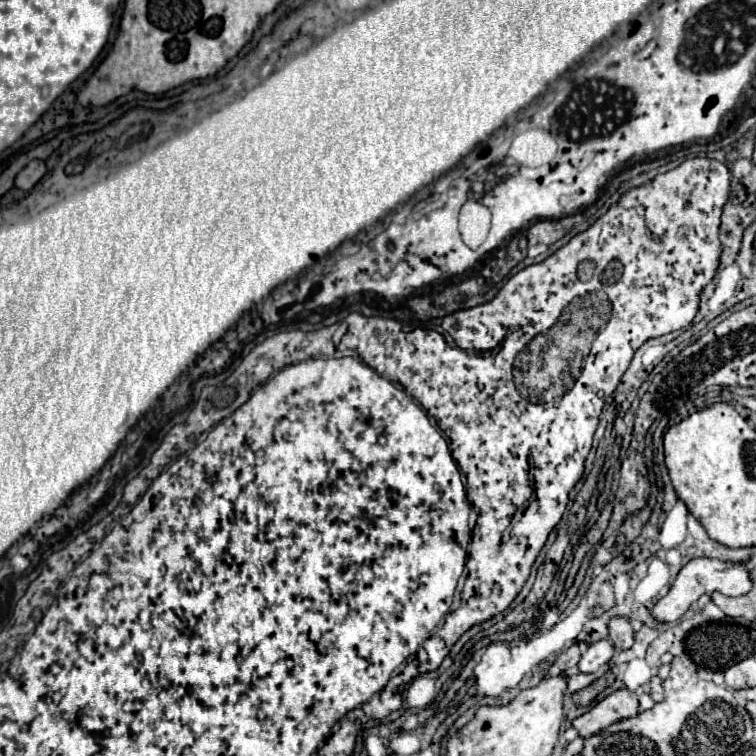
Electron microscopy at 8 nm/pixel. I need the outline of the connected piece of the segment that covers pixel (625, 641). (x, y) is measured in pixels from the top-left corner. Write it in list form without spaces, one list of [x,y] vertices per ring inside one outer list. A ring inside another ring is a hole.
[[[614,617],[608,625],[608,641],[614,645],[616,651],[626,651],[634,643],[634,631],[628,619]]]

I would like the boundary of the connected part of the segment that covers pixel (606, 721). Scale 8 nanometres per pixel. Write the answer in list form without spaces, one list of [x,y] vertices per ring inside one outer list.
[[[618,689],[612,695],[608,695],[606,699],[602,699],[600,703],[596,703],[588,713],[580,715],[578,719],[572,721],[572,725],[576,727],[576,731],[580,733],[582,739],[588,739],[596,733],[600,733],[602,729],[638,715],[638,697],[636,693],[628,691],[628,689]]]

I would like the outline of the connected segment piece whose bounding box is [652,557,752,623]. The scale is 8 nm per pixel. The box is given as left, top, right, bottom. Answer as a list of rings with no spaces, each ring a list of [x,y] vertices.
[[[692,559],[676,577],[674,585],[670,587],[670,591],[652,607],[652,617],[658,623],[674,623],[678,621],[692,603],[696,603],[704,593],[712,595],[714,591],[720,591],[722,595],[728,597],[742,597],[752,589],[752,581],[748,577],[748,569],[744,567],[744,563],[720,563],[718,559]]]

